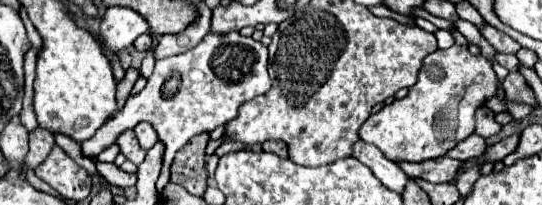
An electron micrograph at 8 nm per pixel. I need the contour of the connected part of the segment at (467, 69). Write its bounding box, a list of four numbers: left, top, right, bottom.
[359,28,499,162]

